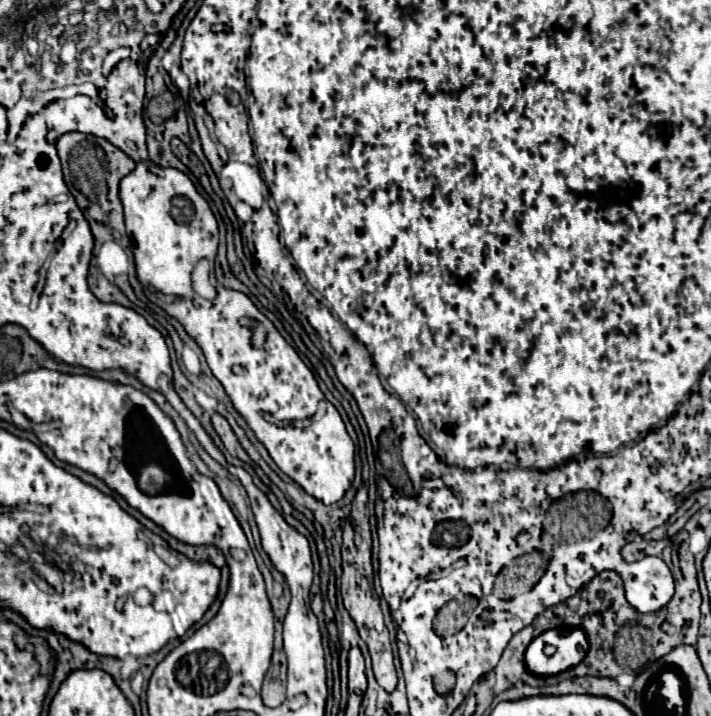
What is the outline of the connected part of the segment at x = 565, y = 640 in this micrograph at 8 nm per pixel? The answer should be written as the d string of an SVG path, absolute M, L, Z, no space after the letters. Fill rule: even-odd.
M551 629L531 641L525 653L525 665L537 677L551 677L579 665L587 649L589 645L581 629Z

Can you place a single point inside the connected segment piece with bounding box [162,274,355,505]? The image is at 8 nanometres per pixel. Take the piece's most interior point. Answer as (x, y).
(275, 392)

